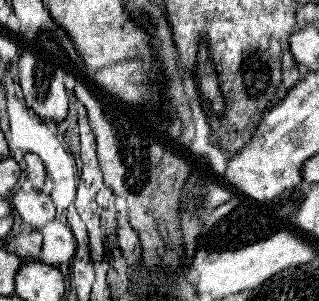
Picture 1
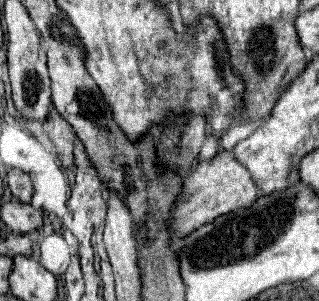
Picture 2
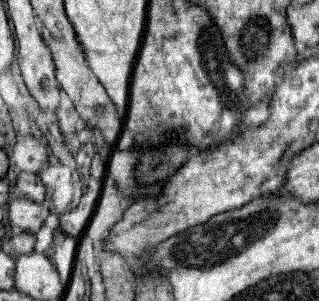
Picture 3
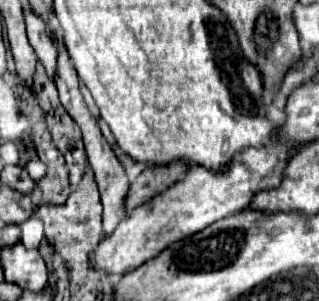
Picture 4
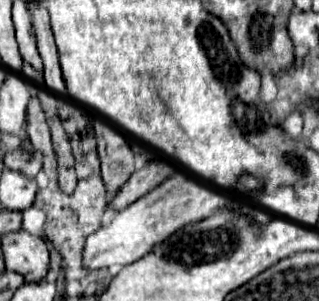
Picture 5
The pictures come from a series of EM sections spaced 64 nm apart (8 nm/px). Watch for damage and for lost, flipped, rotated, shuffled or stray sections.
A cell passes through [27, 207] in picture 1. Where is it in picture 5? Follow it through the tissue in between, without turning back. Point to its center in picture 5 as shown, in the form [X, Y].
[15, 192]

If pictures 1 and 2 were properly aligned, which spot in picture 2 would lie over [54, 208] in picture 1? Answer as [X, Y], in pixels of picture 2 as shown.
[46, 221]

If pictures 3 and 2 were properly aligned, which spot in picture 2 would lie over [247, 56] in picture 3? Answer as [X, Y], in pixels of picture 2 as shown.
[256, 59]

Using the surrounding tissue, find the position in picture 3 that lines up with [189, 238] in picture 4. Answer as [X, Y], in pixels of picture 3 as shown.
[181, 235]

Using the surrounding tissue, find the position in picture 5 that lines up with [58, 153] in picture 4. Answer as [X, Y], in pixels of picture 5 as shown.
[65, 140]

